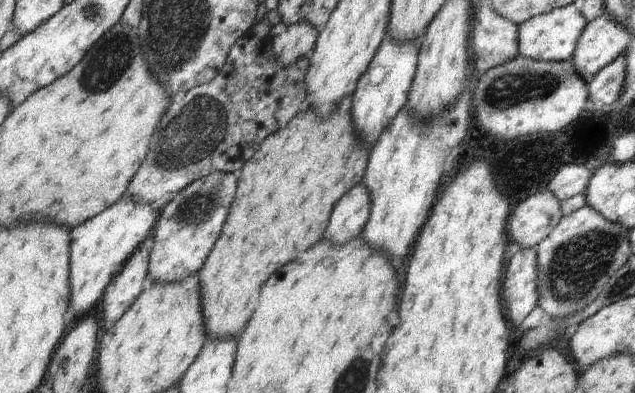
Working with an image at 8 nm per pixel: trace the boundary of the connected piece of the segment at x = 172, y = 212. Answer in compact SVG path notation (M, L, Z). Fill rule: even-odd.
M214 172L193 181L161 208L154 229L154 246L149 252L148 283L171 284L197 274L214 247L228 207L236 193L236 177L226 172Z

